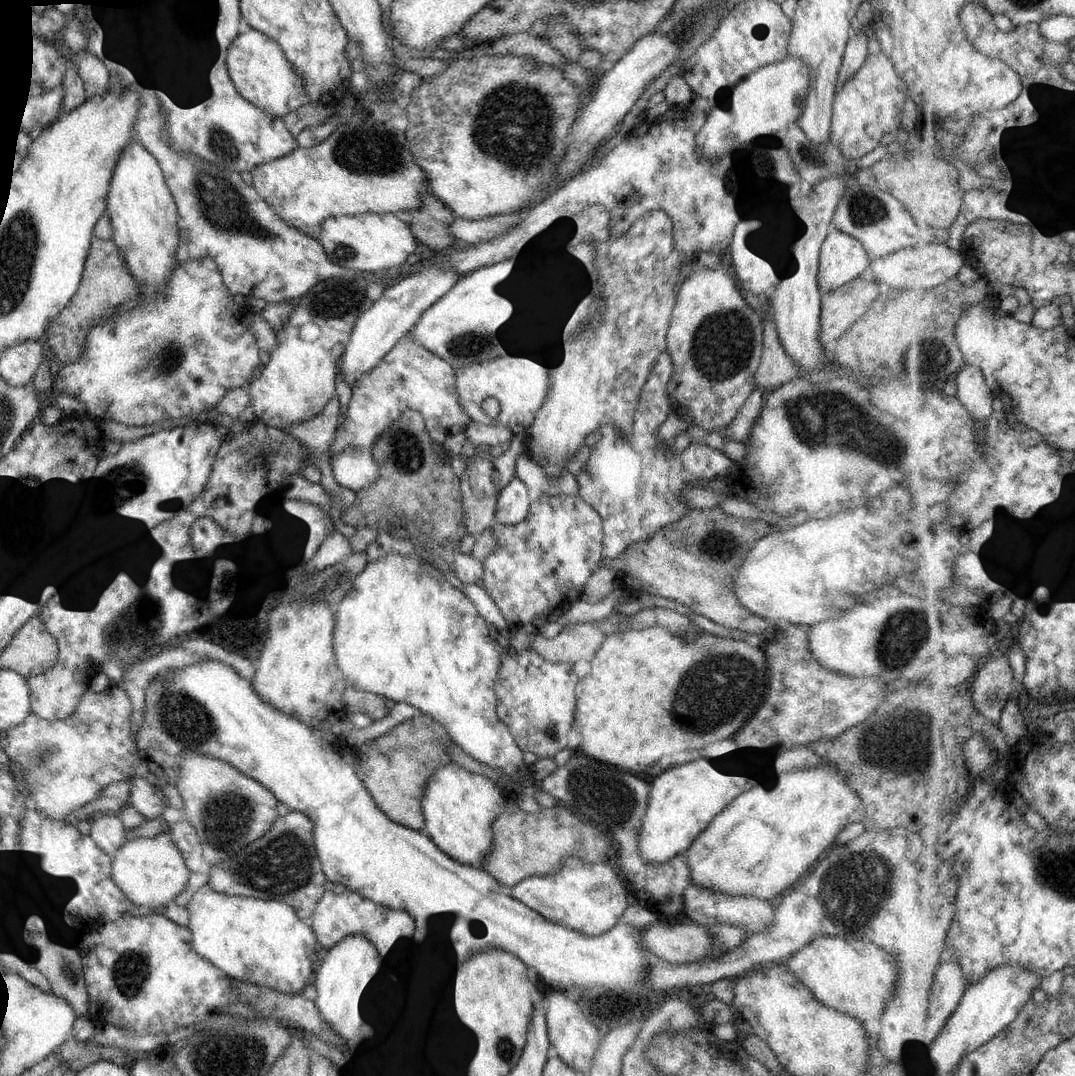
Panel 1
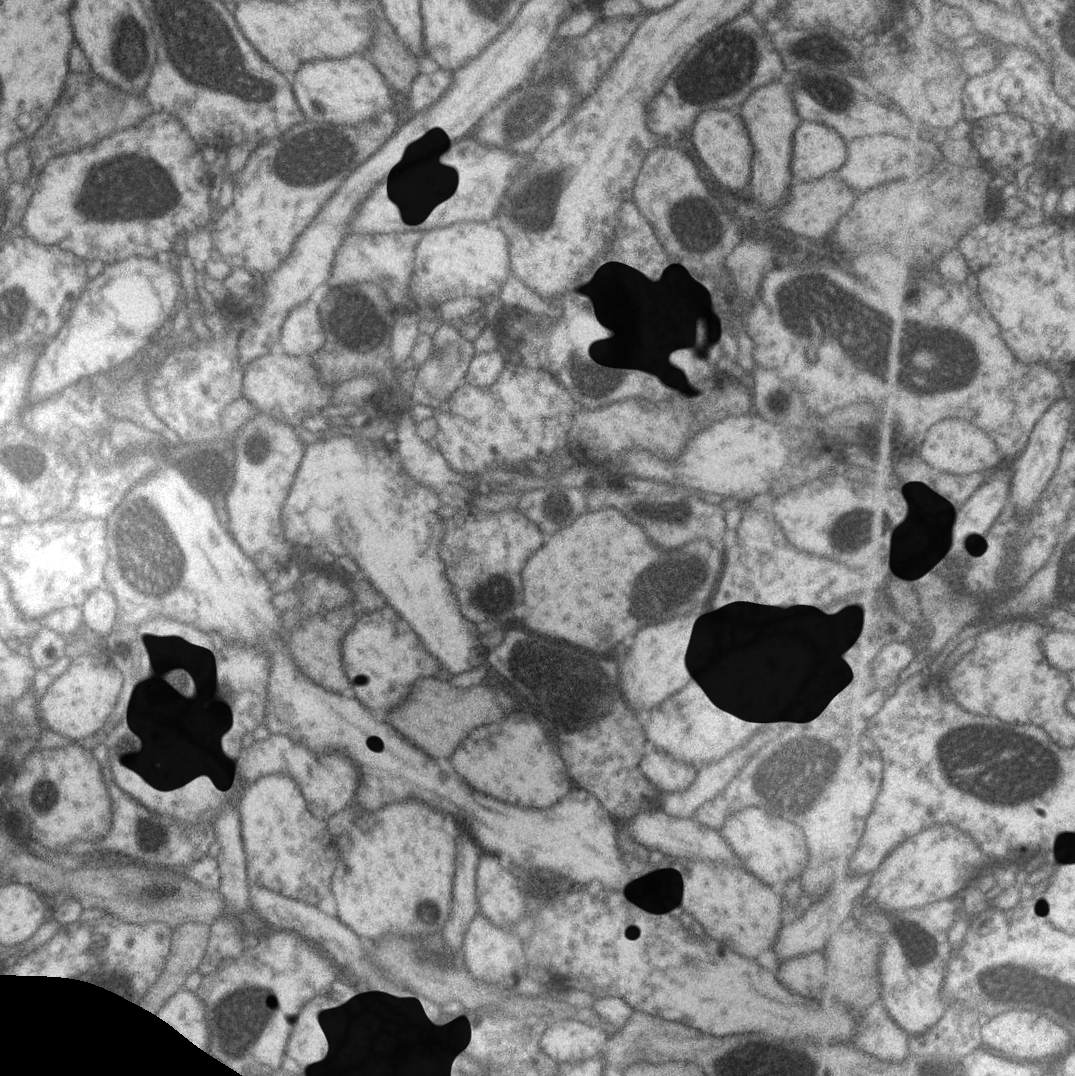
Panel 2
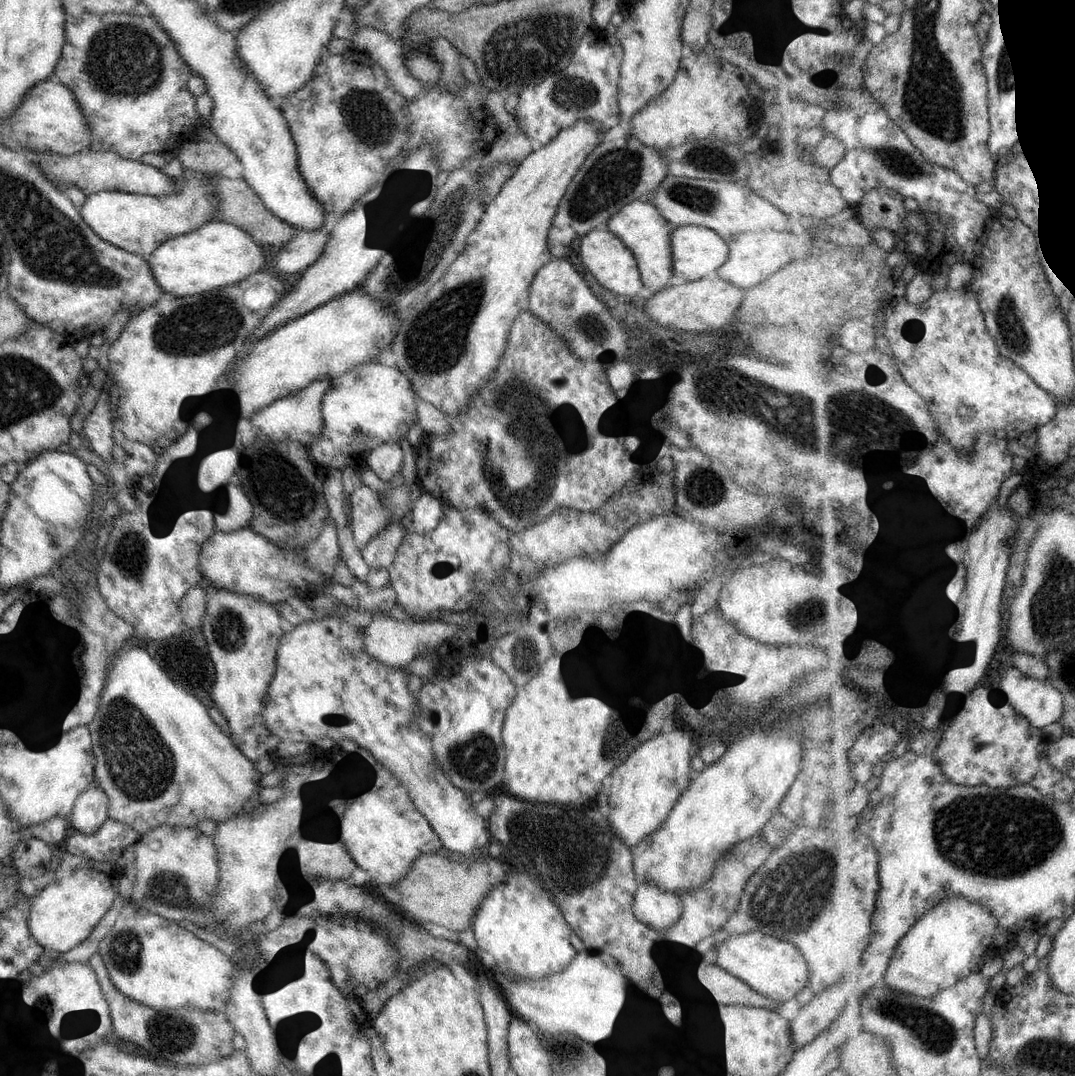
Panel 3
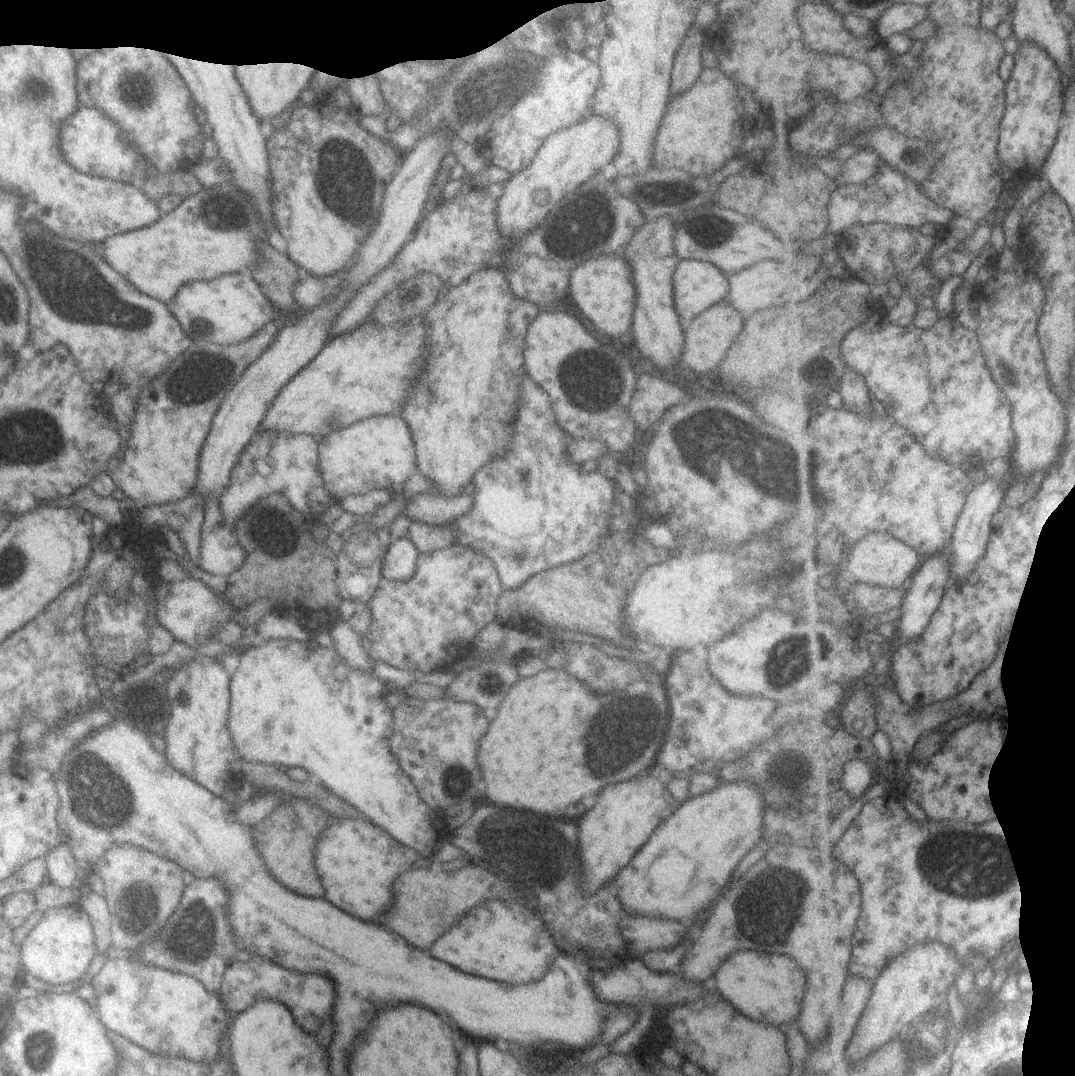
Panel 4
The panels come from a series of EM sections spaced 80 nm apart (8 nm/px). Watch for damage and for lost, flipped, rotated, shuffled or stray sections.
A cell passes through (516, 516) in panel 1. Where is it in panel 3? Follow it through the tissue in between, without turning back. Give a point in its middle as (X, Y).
(428, 510)

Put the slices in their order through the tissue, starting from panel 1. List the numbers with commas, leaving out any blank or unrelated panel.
1, 4, 2, 3

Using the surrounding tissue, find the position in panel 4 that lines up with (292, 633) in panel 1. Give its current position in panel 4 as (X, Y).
(191, 708)

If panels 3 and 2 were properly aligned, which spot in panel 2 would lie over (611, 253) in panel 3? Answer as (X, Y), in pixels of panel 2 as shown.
(722, 141)

